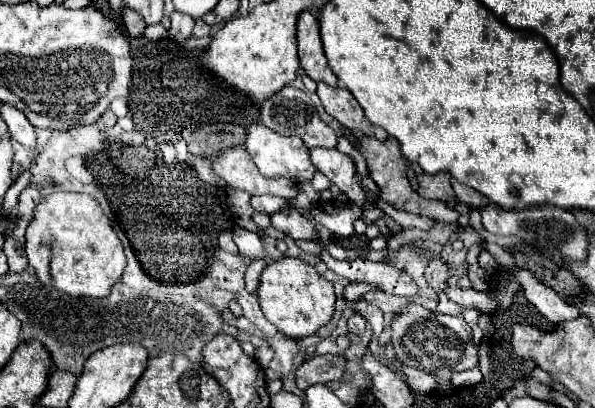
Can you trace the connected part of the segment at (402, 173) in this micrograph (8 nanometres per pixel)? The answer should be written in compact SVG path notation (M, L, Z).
M361 138L359 144L357 144L359 152L365 156L367 160L367 166L369 166L369 174L371 178L377 182L379 190L381 190L381 198L385 202L389 202L391 206L399 208L399 210L405 210L405 212L411 212L411 214L419 214L419 216L427 216L427 218L433 218L437 222L447 222L447 224L453 224L459 220L459 212L449 208L445 202L441 200L427 200L427 198L421 198L413 186L409 184L407 180L407 158L403 158L401 154L401 148L399 148L399 142L395 138L387 138L385 142L379 142L377 138Z

